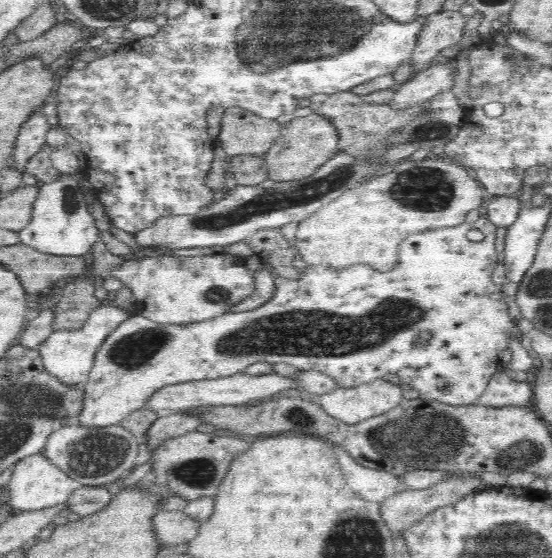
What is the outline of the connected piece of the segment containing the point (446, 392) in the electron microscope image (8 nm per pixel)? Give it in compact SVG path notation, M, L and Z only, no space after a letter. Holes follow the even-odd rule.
M480 217L476 222L464 222L454 227L444 227L444 229L434 229L434 231L424 231L424 233L414 233L408 235L402 245L400 245L400 259L396 263L396 267L392 271L380 273L374 271L370 265L352 265L348 269L332 269L328 263L320 263L320 265L310 265L302 270L300 277L297 280L278 277L274 278L275 292L273 296L265 304L260 307L245 311L245 312L230 312L226 315L220 315L214 319L206 319L206 321L196 321L190 325L176 325L174 323L156 323L146 319L145 316L139 313L130 315L126 321L118 324L114 331L104 339L104 343L100 346L96 353L95 361L92 370L89 374L89 380L84 387L84 407L76 417L76 423L82 427L107 427L120 424L122 419L126 419L126 415L130 415L132 411L143 408L148 399L156 391L164 387L175 385L181 382L203 381L206 379L219 379L229 377L239 372L244 372L250 365L259 362L284 363L296 367L300 371L318 371L322 374L334 378L334 382L339 388L359 387L360 385L374 382L378 379L386 379L389 374L399 377L404 382L406 387L415 389L420 393L420 396L446 403L447 405L466 406L477 404L480 397L486 392L490 379L498 372L501 367L499 359L500 353L504 349L509 349L510 337L521 337L521 332L518 330L517 320L510 316L510 310L504 300L502 288L492 282L492 271L498 263L496 258L496 226L486 217ZM470 229L478 229L482 231L485 237L478 243L470 241L466 235ZM422 331L429 331L431 338L424 344L418 342L418 334Z

